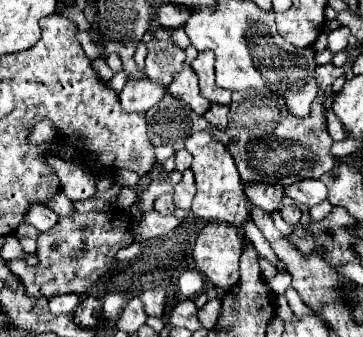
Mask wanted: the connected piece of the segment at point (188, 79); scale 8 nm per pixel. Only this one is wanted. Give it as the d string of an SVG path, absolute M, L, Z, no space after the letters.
M184 64L178 74L174 74L174 80L168 84L168 92L178 100L184 100L200 116L210 108L210 102L198 90L198 76L188 64Z

